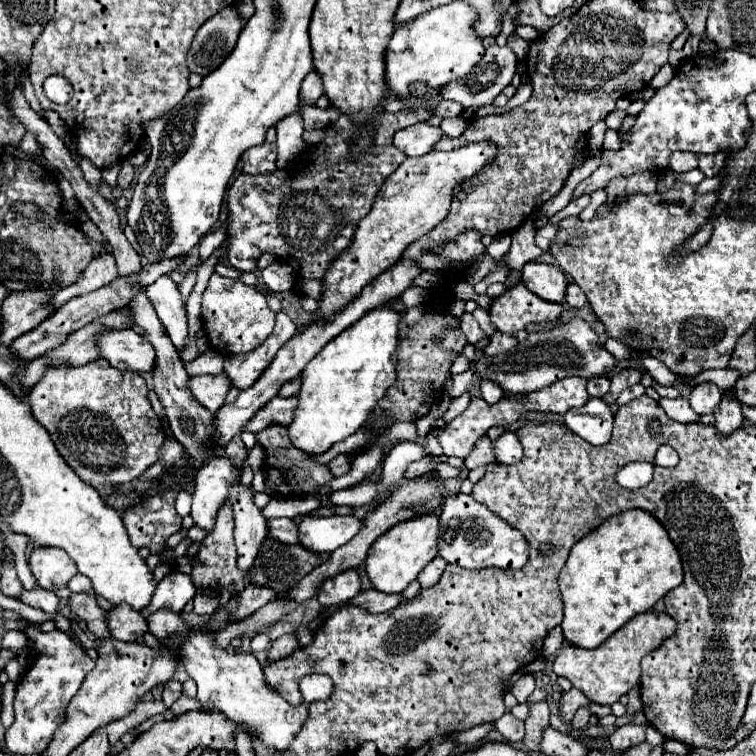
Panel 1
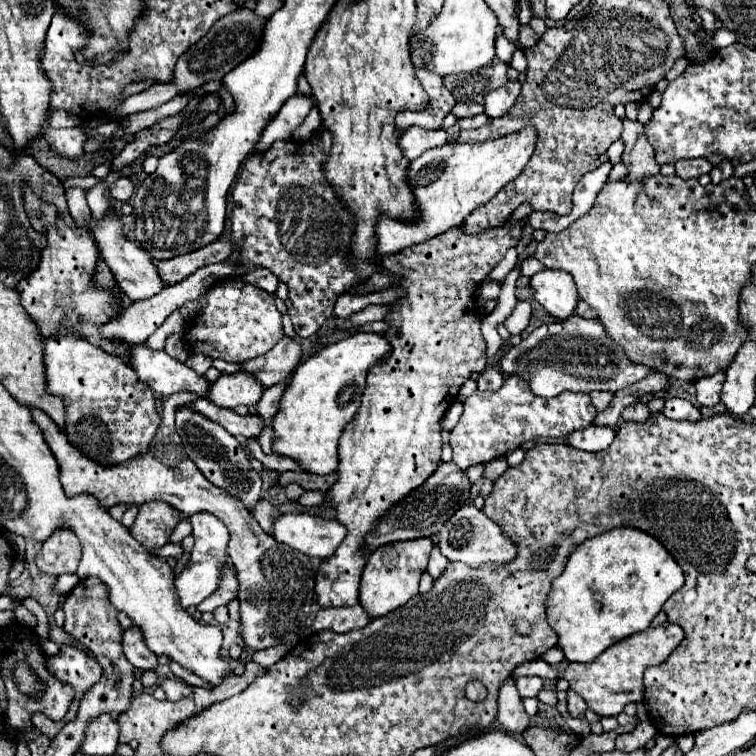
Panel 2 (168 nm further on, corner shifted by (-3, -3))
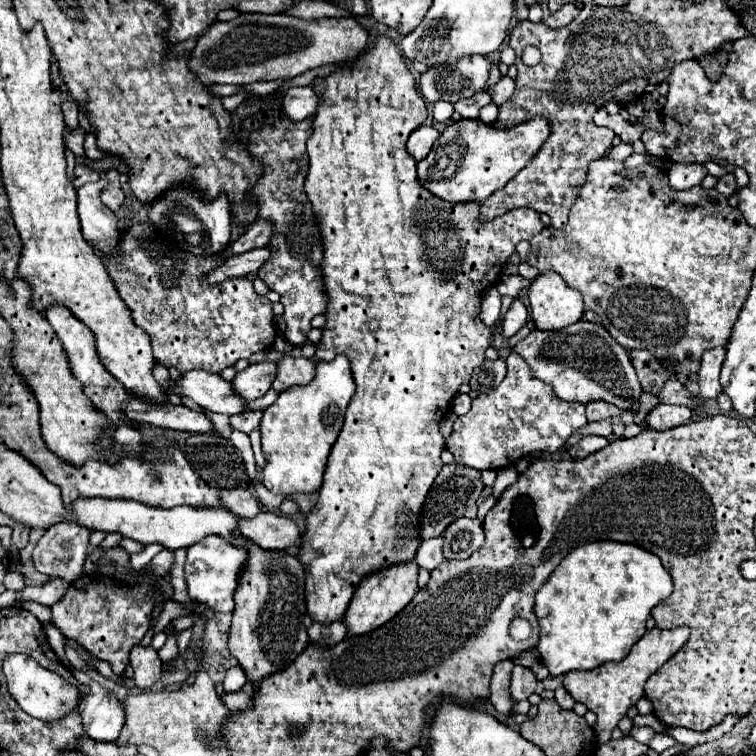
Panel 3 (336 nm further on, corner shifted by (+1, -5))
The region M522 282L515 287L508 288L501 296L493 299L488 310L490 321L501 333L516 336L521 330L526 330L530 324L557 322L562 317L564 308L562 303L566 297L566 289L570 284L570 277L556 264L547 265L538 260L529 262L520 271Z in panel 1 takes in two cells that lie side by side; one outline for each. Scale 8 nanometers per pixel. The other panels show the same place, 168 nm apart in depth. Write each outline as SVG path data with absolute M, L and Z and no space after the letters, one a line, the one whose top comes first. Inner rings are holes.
M536 260L523 266L520 273L523 285L531 293L550 303L564 303L570 277L561 270L561 267L556 264L547 265Z
M522 282L508 288L492 302L488 310L490 321L498 331L511 336L526 330L530 324L557 322L564 311L561 304L537 297Z

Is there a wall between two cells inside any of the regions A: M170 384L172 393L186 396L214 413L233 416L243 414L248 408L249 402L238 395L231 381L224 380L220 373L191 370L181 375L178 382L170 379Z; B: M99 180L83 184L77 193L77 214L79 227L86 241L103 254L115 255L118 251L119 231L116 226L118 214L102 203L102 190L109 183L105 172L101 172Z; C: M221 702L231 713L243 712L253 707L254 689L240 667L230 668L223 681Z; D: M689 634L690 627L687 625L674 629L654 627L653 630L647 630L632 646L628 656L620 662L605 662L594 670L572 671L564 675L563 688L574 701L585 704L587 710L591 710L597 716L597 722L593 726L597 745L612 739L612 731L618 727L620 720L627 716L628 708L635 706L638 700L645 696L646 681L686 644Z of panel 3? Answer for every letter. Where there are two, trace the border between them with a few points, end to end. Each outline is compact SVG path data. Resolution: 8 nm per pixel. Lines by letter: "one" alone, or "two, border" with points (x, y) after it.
A: one
B: one
C: two, border (246, 680), (245, 684), (238, 691), (224, 693)
D: one

